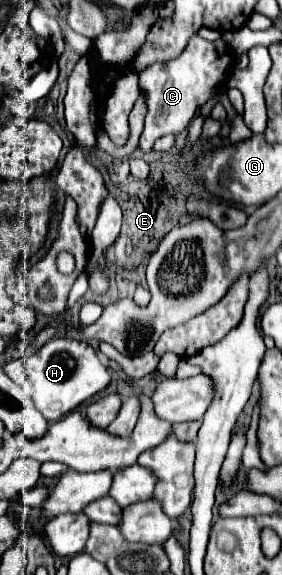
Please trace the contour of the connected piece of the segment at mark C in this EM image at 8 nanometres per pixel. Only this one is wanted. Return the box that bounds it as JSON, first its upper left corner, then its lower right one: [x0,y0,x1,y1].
[140,36,234,152]

